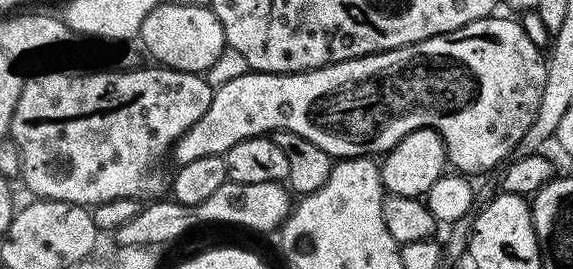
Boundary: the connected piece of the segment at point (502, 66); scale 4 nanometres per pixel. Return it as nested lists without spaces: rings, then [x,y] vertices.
[[[497,18],[476,19],[465,27],[455,29],[451,35],[436,35],[406,47],[396,47],[390,51],[378,51],[375,55],[364,55],[358,59],[348,59],[342,63],[332,63],[314,71],[300,71],[294,75],[276,75],[275,73],[263,73],[262,71],[249,71],[243,77],[235,77],[235,81],[227,81],[227,85],[214,90],[211,97],[211,105],[207,105],[207,113],[203,113],[203,117],[199,117],[199,121],[195,121],[186,132],[178,137],[177,142],[171,148],[171,158],[173,157],[176,162],[175,164],[182,165],[187,162],[196,161],[201,157],[211,157],[212,155],[225,157],[233,146],[238,145],[245,139],[272,136],[275,131],[299,133],[299,137],[307,137],[307,141],[312,141],[313,144],[319,145],[319,149],[323,149],[337,161],[359,158],[361,156],[377,157],[382,153],[392,150],[397,143],[403,141],[413,130],[429,127],[441,135],[445,143],[446,160],[452,165],[454,163],[457,166],[454,168],[458,172],[489,171],[492,167],[497,166],[500,168],[516,152],[523,133],[527,133],[527,129],[531,129],[531,125],[535,121],[535,113],[539,109],[539,101],[545,92],[547,59],[543,54],[542,48],[537,47],[535,41],[531,41],[529,31],[526,28],[521,28],[513,19]]]

